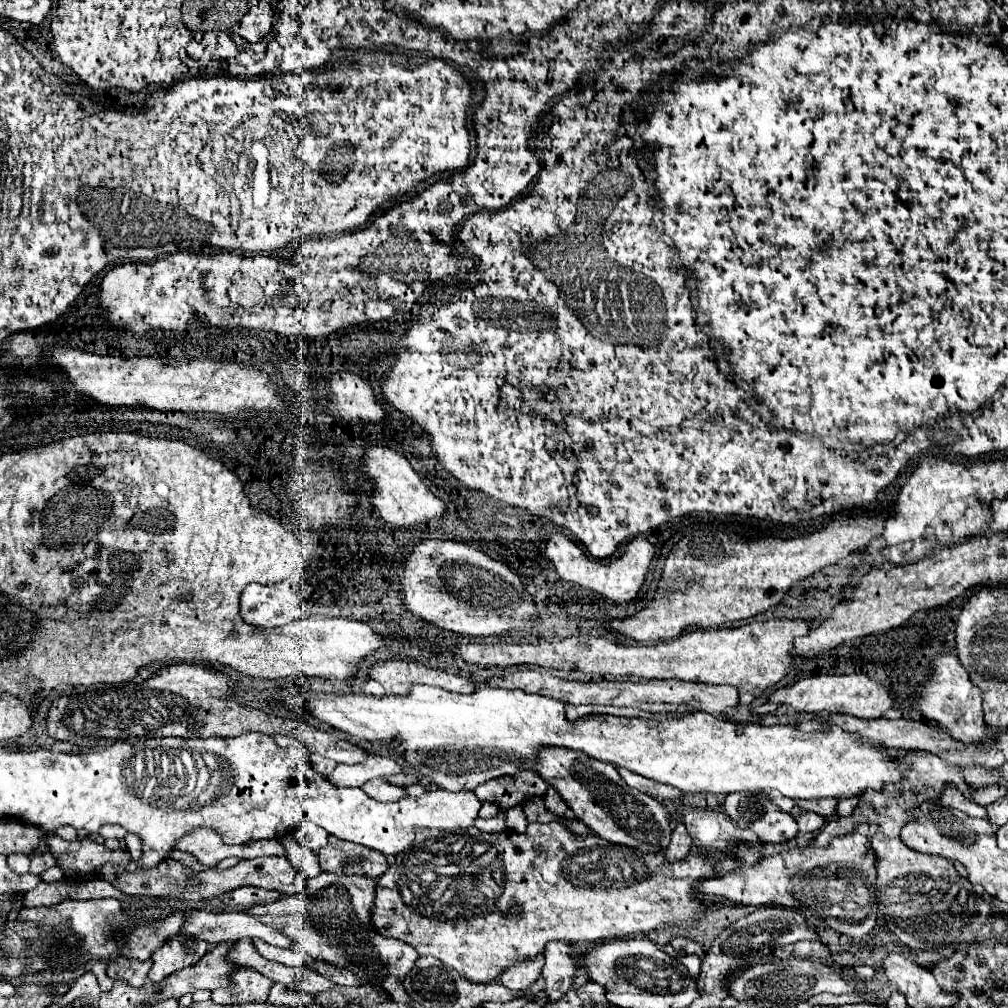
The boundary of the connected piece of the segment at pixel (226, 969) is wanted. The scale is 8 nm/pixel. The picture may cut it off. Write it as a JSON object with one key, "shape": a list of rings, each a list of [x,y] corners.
{"shape":[[[231,941],[215,945],[197,965],[189,969],[181,969],[175,975],[169,975],[165,979],[165,985],[161,985],[159,999],[167,997],[181,997],[183,993],[193,993],[195,989],[219,989],[225,987],[227,975],[231,973],[233,965],[225,961],[227,951],[231,949]]]}

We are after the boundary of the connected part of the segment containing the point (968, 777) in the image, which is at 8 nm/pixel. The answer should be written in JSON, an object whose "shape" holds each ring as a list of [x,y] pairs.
{"shape":[[[961,767],[961,775],[965,775],[965,783],[969,783],[969,787],[991,787],[1001,779],[1001,773],[989,767]]]}

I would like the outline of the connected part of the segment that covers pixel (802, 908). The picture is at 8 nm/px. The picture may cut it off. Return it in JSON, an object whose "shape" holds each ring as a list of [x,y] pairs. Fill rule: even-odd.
{"shape":[[[861,825],[851,835],[835,837],[831,841],[831,845],[825,847],[825,849],[823,847],[803,847],[803,849],[797,849],[797,851],[761,857],[751,867],[709,877],[709,879],[701,881],[697,889],[701,893],[721,895],[721,897],[725,897],[733,903],[753,905],[757,909],[781,907],[781,909],[787,909],[787,911],[797,911],[797,913],[803,913],[809,921],[823,923],[823,925],[831,927],[833,931],[837,931],[841,935],[845,935],[845,925],[851,925],[853,931],[863,927],[863,931],[867,933],[875,925],[875,919],[877,919],[877,911],[873,911],[873,905],[867,903],[867,901],[873,901],[871,893],[875,889],[875,865],[873,865],[875,859],[873,859],[873,851],[869,849],[869,839],[873,835],[875,835],[873,825]]]}

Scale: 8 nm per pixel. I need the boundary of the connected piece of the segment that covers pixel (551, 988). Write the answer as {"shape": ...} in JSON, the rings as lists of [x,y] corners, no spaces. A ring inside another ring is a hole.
{"shape":[[[551,941],[545,947],[545,965],[541,977],[545,981],[547,1001],[559,1001],[571,989],[571,977],[575,975],[579,961],[573,957],[571,943]]]}

